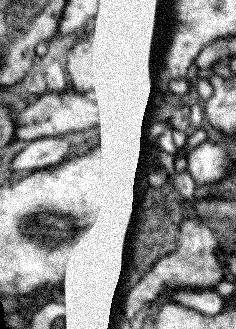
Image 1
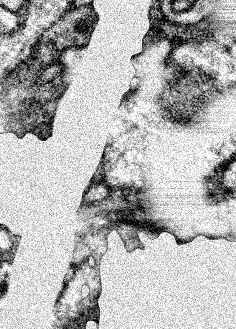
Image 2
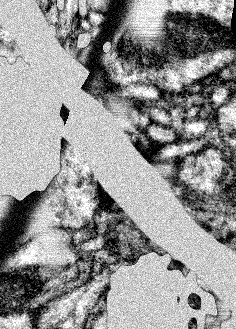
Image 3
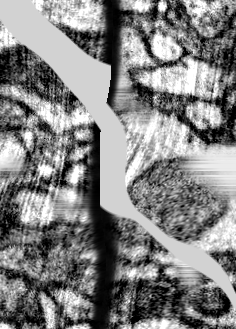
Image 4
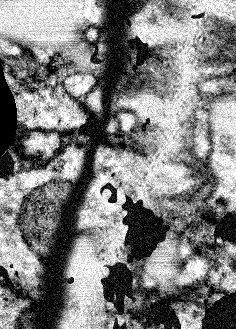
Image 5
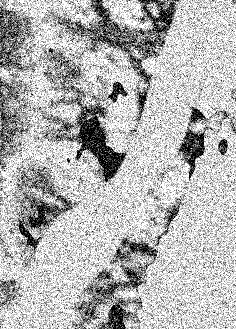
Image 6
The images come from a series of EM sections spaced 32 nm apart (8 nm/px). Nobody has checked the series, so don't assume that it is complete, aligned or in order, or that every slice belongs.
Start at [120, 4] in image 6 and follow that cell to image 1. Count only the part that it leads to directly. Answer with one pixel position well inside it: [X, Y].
[83, 7]

